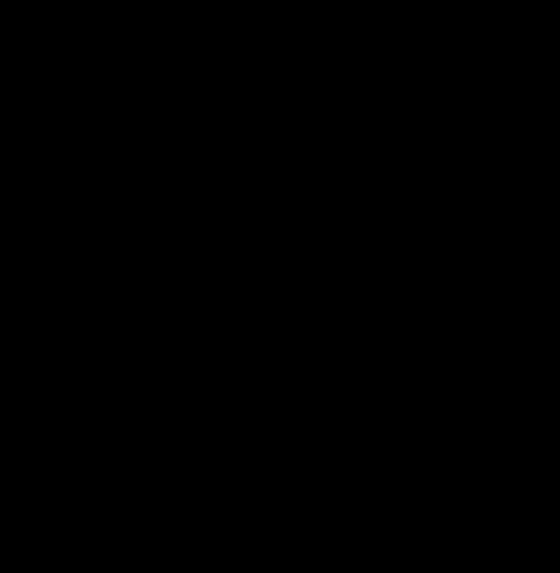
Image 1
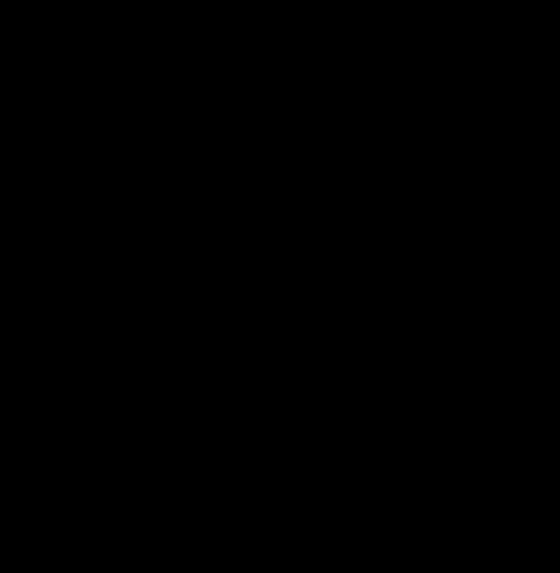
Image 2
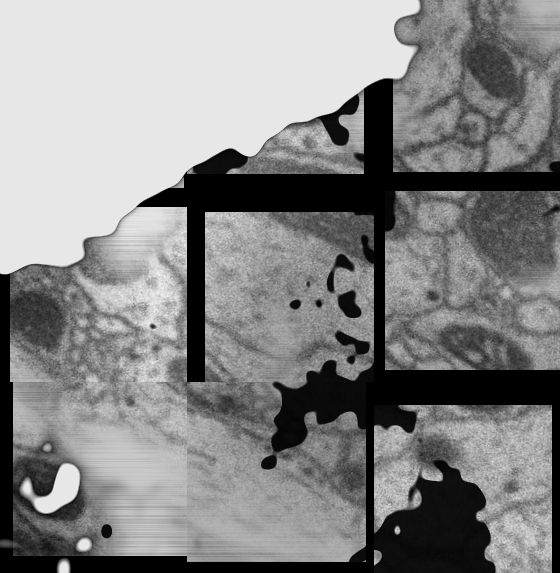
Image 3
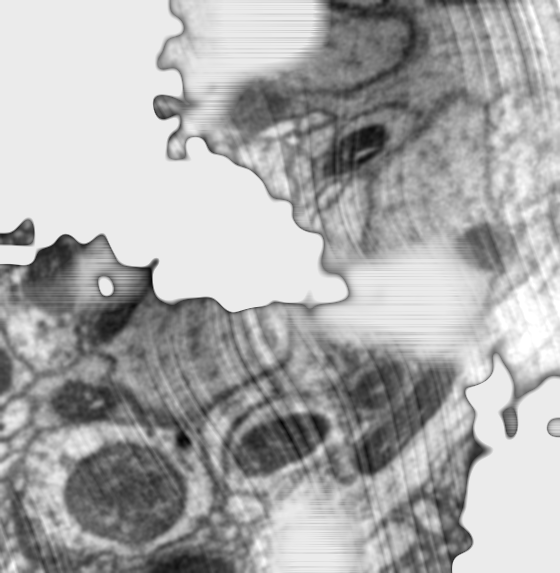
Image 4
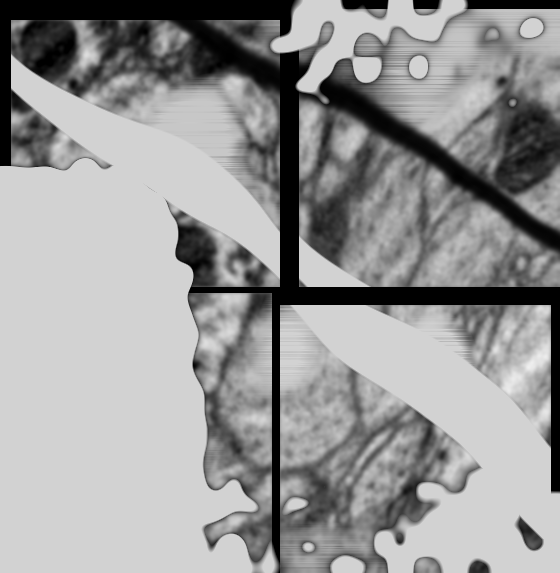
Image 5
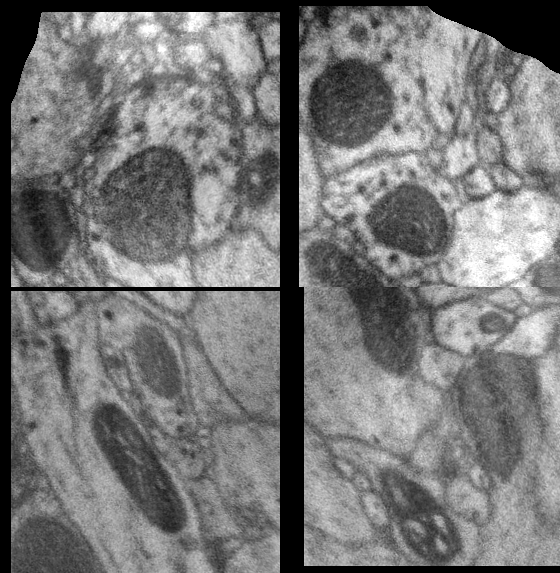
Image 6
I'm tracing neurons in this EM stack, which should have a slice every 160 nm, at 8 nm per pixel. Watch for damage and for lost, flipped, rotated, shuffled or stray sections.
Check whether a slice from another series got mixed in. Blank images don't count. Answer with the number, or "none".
none

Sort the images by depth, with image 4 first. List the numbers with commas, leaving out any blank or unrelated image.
4, 6, 3, 5

